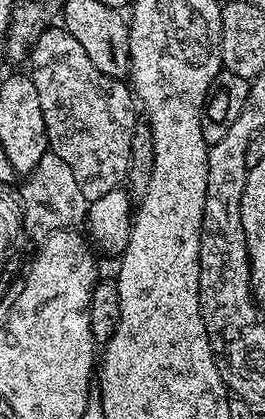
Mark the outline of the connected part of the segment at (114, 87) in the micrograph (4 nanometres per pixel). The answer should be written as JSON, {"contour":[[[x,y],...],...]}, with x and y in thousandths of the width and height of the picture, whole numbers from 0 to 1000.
{"contour":[[[242,64],[162,72],[117,117],[106,150],[121,155],[113,181],[136,203],[151,260],[166,272],[177,348],[268,401],[325,482],[377,475],[381,468],[408,465],[411,456],[449,449],[491,403],[498,322],[521,301],[521,255],[487,200],[457,186],[392,179],[351,158],[317,112]]]}

